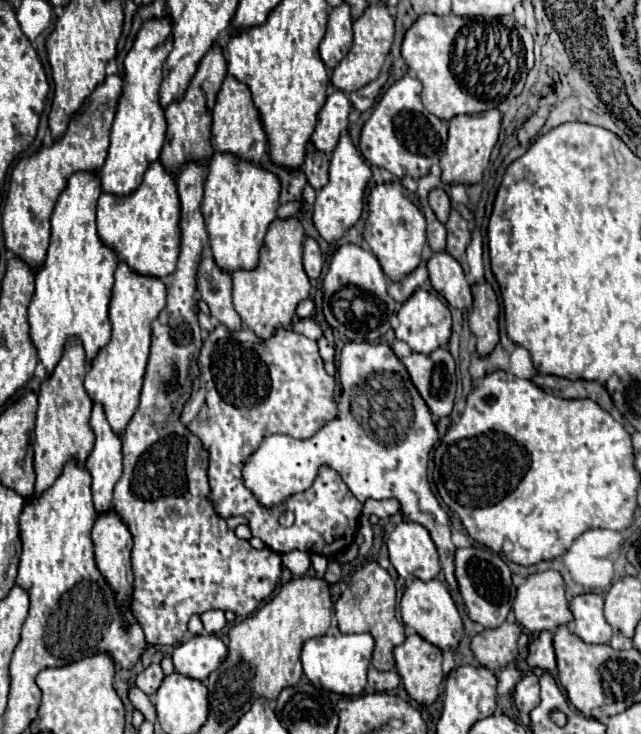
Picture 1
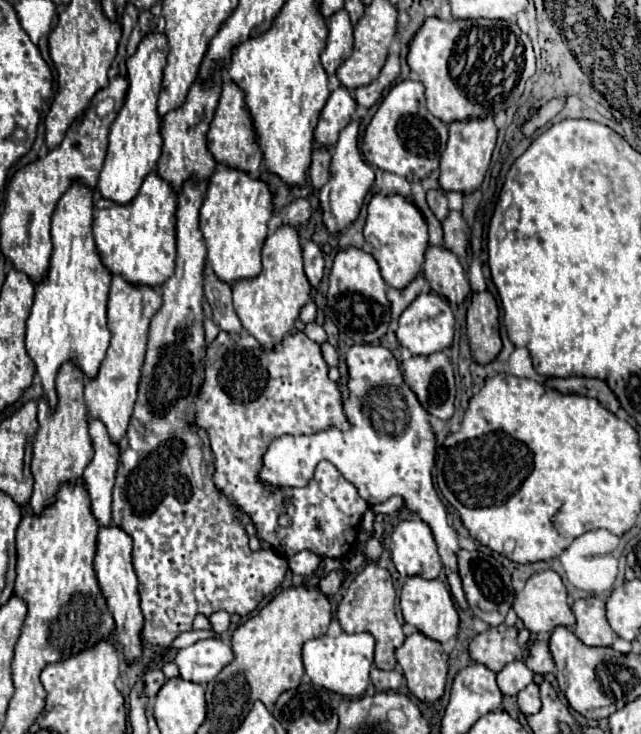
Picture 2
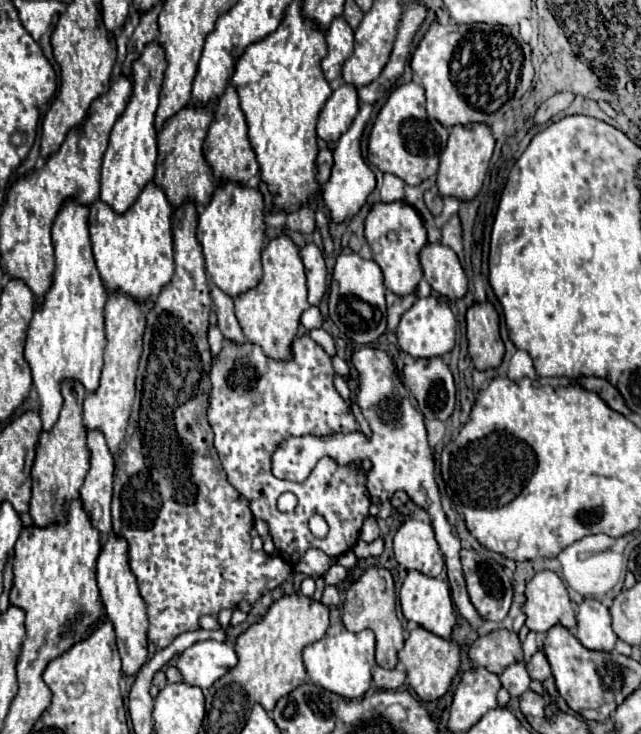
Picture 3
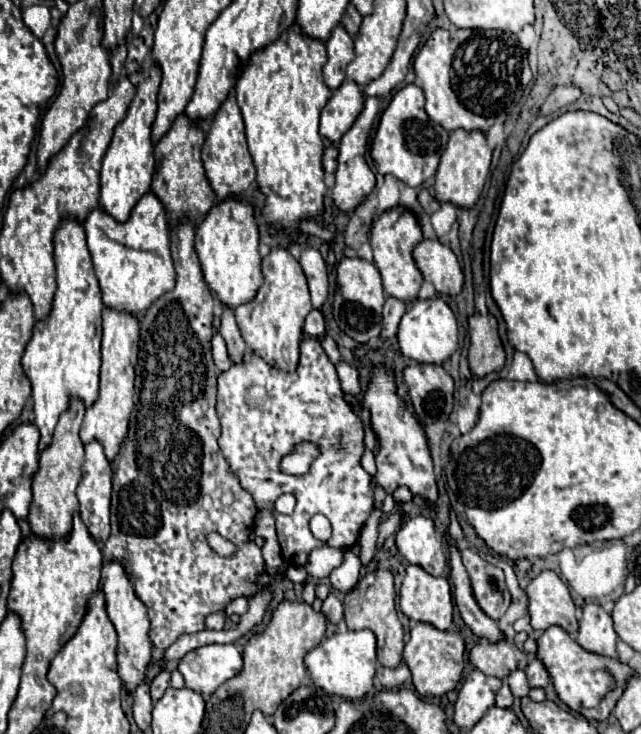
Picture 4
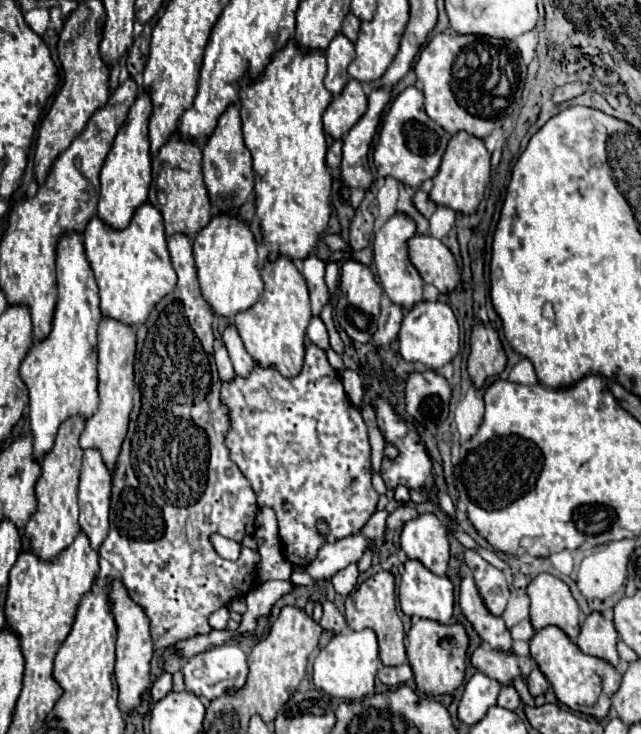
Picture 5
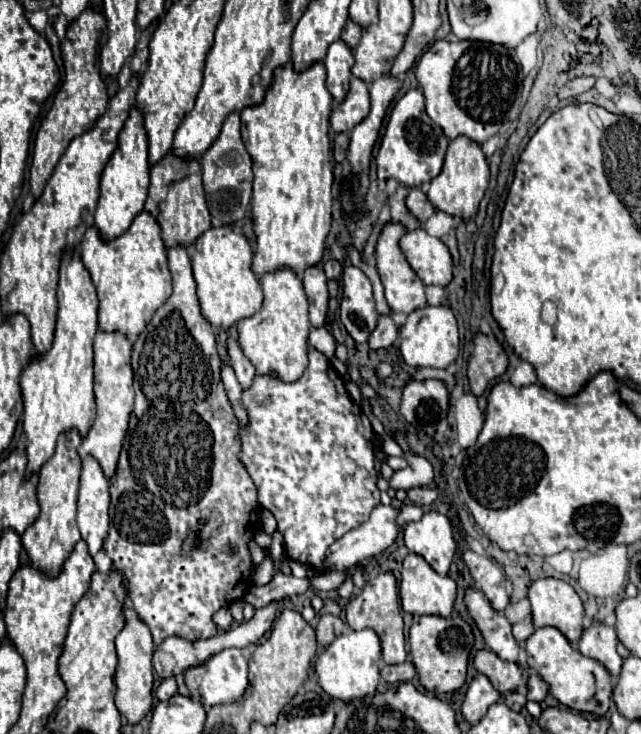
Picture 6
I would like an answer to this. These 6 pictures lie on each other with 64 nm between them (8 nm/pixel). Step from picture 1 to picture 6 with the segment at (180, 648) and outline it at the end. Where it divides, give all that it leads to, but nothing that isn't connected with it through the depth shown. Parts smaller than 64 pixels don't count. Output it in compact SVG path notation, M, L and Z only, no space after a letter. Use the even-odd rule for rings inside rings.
M226 648L210 656L206 662L188 668L184 676L186 676L186 686L190 690L190 696L200 700L204 706L228 704L238 700L248 688L248 660L250 660L250 652L246 648Z

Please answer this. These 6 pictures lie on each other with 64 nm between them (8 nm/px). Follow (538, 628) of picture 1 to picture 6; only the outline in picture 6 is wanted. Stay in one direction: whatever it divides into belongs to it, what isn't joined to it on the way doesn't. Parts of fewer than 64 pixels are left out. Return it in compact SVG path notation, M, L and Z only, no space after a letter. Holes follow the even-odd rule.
M540 578L528 588L534 626L556 626L572 644L578 642L584 626L584 608L570 584L556 578Z

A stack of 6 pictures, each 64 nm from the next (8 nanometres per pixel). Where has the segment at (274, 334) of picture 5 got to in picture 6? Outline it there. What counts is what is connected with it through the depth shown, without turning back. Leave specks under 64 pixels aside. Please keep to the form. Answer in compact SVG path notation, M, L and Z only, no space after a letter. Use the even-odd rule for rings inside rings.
M282 266L276 272L266 272L264 276L260 276L260 284L264 288L264 302L260 310L254 316L242 318L236 324L240 348L254 364L258 374L280 376L280 380L284 382L294 382L302 376L304 368L308 366L306 354L308 354L310 318L308 318L308 298L302 280L294 270Z

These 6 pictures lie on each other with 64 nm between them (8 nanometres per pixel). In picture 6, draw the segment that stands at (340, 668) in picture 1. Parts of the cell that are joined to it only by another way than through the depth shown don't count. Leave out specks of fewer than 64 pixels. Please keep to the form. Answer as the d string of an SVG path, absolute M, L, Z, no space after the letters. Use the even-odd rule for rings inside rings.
M372 628L360 630L360 632L346 632L340 634L318 658L316 658L316 676L318 684L326 694L332 698L338 698L342 701L351 701L354 698L364 698L368 695L374 695L378 680L380 680L380 640Z

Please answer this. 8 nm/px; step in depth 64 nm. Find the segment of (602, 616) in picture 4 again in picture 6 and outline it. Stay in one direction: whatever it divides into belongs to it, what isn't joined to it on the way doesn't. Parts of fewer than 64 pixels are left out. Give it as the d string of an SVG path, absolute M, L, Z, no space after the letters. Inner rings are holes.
M592 622L582 632L578 640L578 650L584 656L604 664L612 676L618 676L622 668L622 658L616 652L616 644L618 644L618 634L612 626L602 622Z

